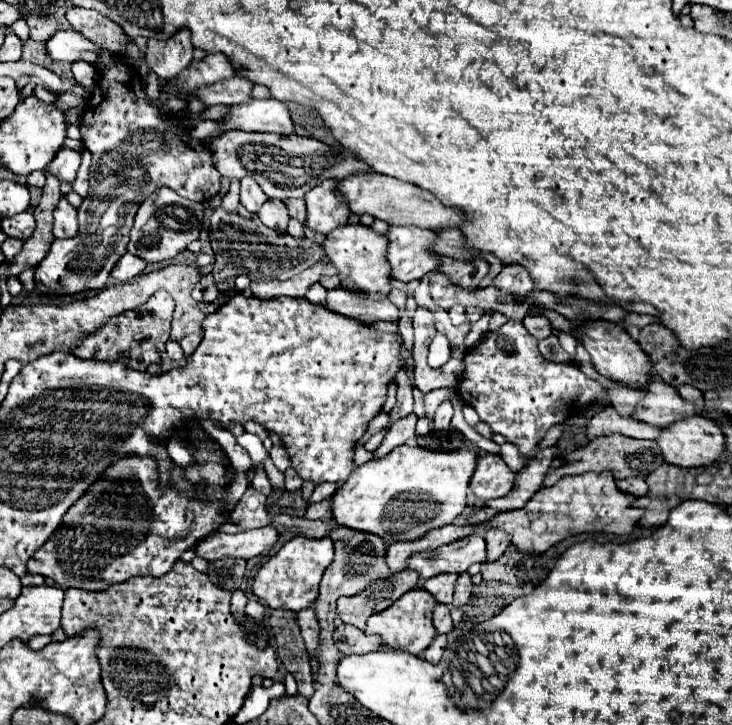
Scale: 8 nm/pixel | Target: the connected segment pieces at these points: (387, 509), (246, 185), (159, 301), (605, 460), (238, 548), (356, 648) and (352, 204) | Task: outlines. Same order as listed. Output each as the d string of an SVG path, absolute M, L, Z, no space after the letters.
M395 447L389 455L357 467L331 495L331 517L337 525L375 533L391 541L421 539L431 529L453 523L467 505L467 489L475 471L477 451L453 453L427 451L421 447Z
M243 177L241 179L241 205L247 211L257 213L265 201L267 201L267 195L263 193L263 189L259 189L259 185L251 181L251 177Z
M157 291L145 305L141 305L139 309L121 313L117 317L111 317L105 325L101 325L95 333L83 337L83 341L79 341L71 353L75 357L81 359L97 359L97 361L121 361L131 369L137 371L145 371L149 365L157 363L161 367L163 373L177 369L177 367L185 367L187 365L187 357L183 361L171 361L165 353L165 343L169 339L169 331L171 331L171 317L173 317L173 299L167 291Z
M613 433L613 435L607 435L607 437L593 439L587 445L579 447L577 451L561 453L559 457L555 457L543 485L551 487L565 475L581 475L581 473L587 473L587 471L597 471L599 473L599 471L605 471L605 469L611 471L615 479L647 477L661 463L663 463L663 457L661 457L661 453L659 453L659 449L657 449L657 445L653 441L641 441L641 449L639 449L639 439L627 439L627 437L619 435L619 433Z
M265 525L261 529L251 529L235 535L215 533L215 537L207 537L195 547L195 555L205 561L217 561L223 557L233 559L251 559L261 555L267 547L275 545L277 531L273 525Z
M341 625L333 633L335 647L341 651L341 655L365 655L377 649L383 649L379 645L379 639L375 635L365 635L363 631L351 627L351 625Z
M379 173L349 175L337 181L335 191L347 201L351 213L357 215L367 213L389 225L415 225L421 229L441 229L459 227L459 221L463 221L463 217L459 217L459 213L455 213L453 209L443 209L443 205L439 205L439 201L435 201L435 197L431 197L431 193L427 193L425 189Z

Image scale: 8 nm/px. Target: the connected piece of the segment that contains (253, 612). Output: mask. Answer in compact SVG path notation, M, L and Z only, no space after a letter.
M249 599L247 607L245 607L245 615L253 621L261 621L263 619L263 613L265 613L265 607L257 601L257 599Z

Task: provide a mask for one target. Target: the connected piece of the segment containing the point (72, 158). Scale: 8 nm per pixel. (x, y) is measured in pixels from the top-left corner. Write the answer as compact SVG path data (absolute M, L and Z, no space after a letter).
M63 147L57 153L55 161L51 161L51 165L49 165L47 171L51 175L55 175L61 183L73 183L79 165L81 165L81 155L77 151L71 151L71 149Z

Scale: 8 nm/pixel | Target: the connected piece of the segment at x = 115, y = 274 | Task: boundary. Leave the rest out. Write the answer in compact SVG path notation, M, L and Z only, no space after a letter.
M125 253L125 255L117 261L117 265L113 267L111 277L113 277L115 281L119 281L119 283L125 283L125 281L131 281L133 277L141 275L141 273L145 271L145 267L147 267L147 263L145 263L143 259L135 257L135 255L131 255L131 253Z

